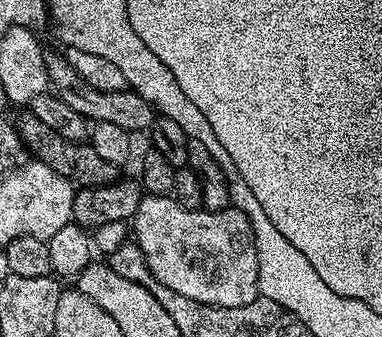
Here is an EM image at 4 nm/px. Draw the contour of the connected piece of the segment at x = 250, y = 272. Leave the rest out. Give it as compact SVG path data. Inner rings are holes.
M141 195L136 215L130 221L134 242L146 258L146 266L162 286L170 286L174 294L194 298L199 304L219 308L246 306L260 296L260 254L256 252L256 236L252 233L252 220L236 206L210 212L186 210L172 196Z

